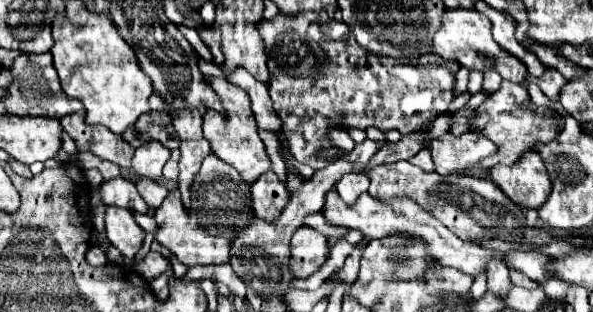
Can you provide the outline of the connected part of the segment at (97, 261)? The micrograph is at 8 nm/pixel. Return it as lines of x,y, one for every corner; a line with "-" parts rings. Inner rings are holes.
92,245
92,247
88,249
86,261
88,261
90,265
94,265
94,267
102,267
102,265
108,263
108,261
106,261
106,253
104,253
98,245

